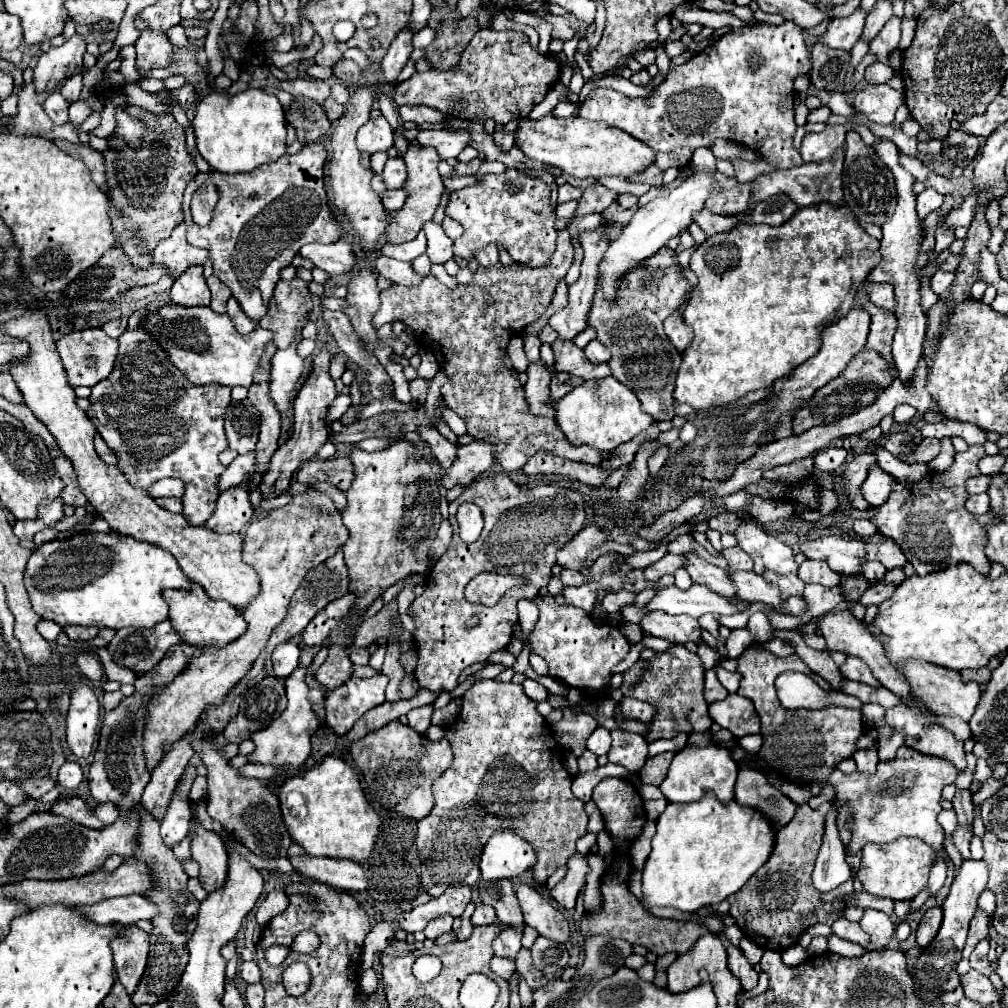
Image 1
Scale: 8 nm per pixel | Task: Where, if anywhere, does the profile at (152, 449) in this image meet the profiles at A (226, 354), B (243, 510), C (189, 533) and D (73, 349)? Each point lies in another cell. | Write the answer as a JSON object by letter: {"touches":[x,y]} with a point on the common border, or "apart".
{"A":{"touches":[177,366]},"B":{"touches":[212,511]},"C":{"touches":[128,481]},"D":{"touches":[112,367]}}

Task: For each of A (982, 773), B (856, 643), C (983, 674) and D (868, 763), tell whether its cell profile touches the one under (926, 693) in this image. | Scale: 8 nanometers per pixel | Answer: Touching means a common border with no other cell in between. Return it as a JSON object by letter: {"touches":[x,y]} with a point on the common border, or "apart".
{"A":"apart","B":{"touches":[909,687]},"C":{"touches":[970,680]},"D":"apart"}

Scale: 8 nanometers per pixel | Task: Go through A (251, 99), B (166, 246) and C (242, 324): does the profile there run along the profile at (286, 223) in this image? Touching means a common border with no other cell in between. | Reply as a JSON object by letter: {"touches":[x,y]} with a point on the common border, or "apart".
{"A":{"touches":[249,170]},"B":{"touches":[192,243]},"C":{"touches":[243,310]}}

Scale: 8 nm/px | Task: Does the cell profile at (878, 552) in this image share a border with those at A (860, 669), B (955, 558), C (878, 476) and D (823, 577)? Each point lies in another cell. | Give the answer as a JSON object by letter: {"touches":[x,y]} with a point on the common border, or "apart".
{"A":"apart","B":{"touches":[899,546]},"C":"apart","D":"apart"}

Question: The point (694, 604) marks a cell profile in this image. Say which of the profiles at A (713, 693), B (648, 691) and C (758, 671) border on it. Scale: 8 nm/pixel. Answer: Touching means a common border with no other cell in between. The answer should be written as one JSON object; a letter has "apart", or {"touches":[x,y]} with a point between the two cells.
{"A":"apart","B":"apart","C":"apart"}

